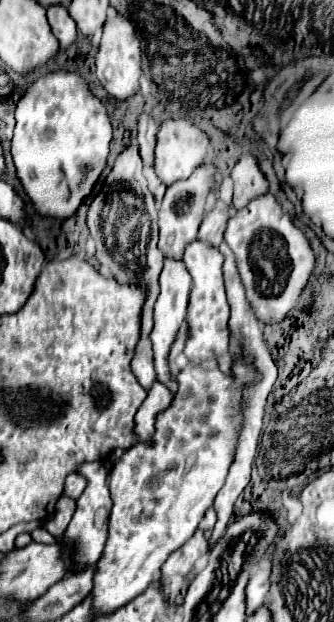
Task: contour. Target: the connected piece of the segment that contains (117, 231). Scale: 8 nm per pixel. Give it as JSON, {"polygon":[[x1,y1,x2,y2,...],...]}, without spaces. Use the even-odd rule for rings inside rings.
{"polygon":[[109,172,103,188,99,194,93,196,91,206,87,210,87,226,89,232,95,240,97,252,95,258,101,264,109,264,113,276,119,282,137,282,147,288,147,300,143,306,143,318,141,318,141,342,137,346,135,358,131,362,133,374,137,376,139,384,143,388,151,388,155,376,155,366,153,366,153,350,149,342,149,332,153,328,153,304,159,294,159,272,163,268,163,254,157,248,159,240,159,228,157,228,157,206,155,202,149,200,147,194,137,192,137,188,147,186,145,176,135,176,135,172],[107,186,117,186,117,188,107,188],[109,190,109,192,107,192]]}

